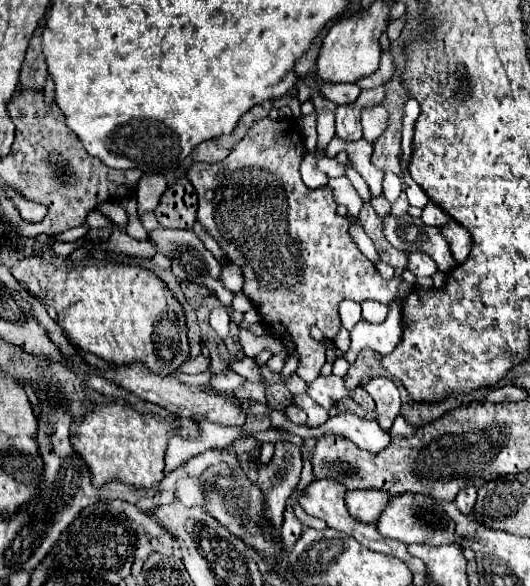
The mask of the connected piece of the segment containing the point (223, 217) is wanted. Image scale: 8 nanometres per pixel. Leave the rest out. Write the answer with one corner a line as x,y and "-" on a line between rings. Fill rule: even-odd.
263,118
249,128
245,138
233,146
231,154
223,162
195,162
187,170
187,178
191,180
199,196
197,222
211,238
217,240
219,248
225,252
229,262
241,268
245,280
243,294
253,300
257,312
261,314
263,326
277,336
289,336
293,340
295,350
299,354
297,376
307,382
313,382
319,376
323,364
323,346
317,346
315,340
309,340
309,326
321,328
327,340
335,340
341,328
339,302
353,300
361,304
365,300
377,300
381,304
391,304
397,296
399,280
383,280
375,264
371,264
361,254
355,240
347,232
347,218
337,216
335,212
337,204
329,186
311,190
303,184
299,174
303,154
303,140
293,120

